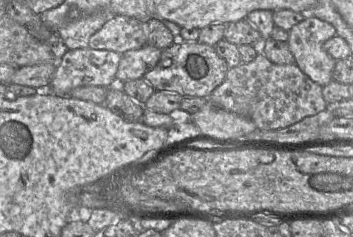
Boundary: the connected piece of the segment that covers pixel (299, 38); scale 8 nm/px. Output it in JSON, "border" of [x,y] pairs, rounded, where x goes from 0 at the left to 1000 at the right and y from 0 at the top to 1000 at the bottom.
{"border":[[[864,68],[816,139],[813,181],[844,287],[912,367],[935,350],[955,257],[918,211],[915,186],[952,148],[946,110],[890,68]]]}

